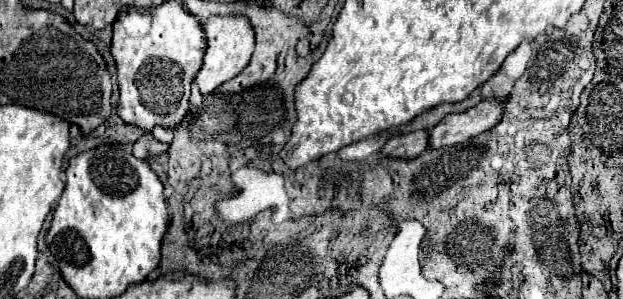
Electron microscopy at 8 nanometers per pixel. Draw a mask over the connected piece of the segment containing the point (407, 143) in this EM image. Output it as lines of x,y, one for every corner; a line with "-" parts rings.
417,130
409,134
399,134
391,138
383,152
389,156
399,156
399,158
415,158
421,152
429,148
429,130

